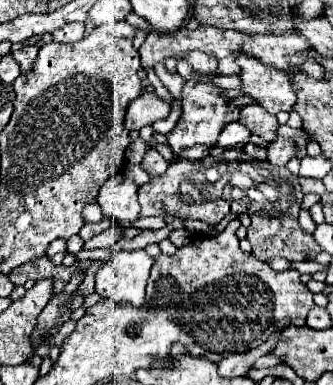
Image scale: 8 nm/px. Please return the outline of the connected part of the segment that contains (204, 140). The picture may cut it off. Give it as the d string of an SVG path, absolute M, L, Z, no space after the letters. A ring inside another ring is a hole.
M185 80L185 86L181 90L181 106L183 106L183 114L177 126L167 134L167 144L175 154L187 160L207 158L209 150L217 146L217 138L221 130L227 124L239 120L241 114L241 106L233 106L231 98L225 96L225 90L207 80Z

